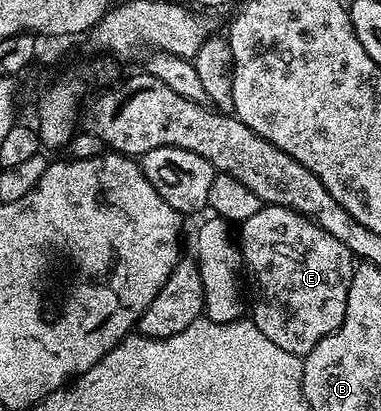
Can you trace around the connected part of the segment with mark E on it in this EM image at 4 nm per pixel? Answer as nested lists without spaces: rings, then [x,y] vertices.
[[[263,205],[252,218],[242,223],[237,233],[237,244],[243,254],[245,277],[251,280],[255,302],[249,313],[261,335],[266,335],[284,351],[305,355],[321,339],[341,327],[345,319],[345,303],[349,299],[349,283],[355,274],[356,258],[341,239],[333,239],[329,231],[317,227],[310,217],[302,217],[292,209]]]

